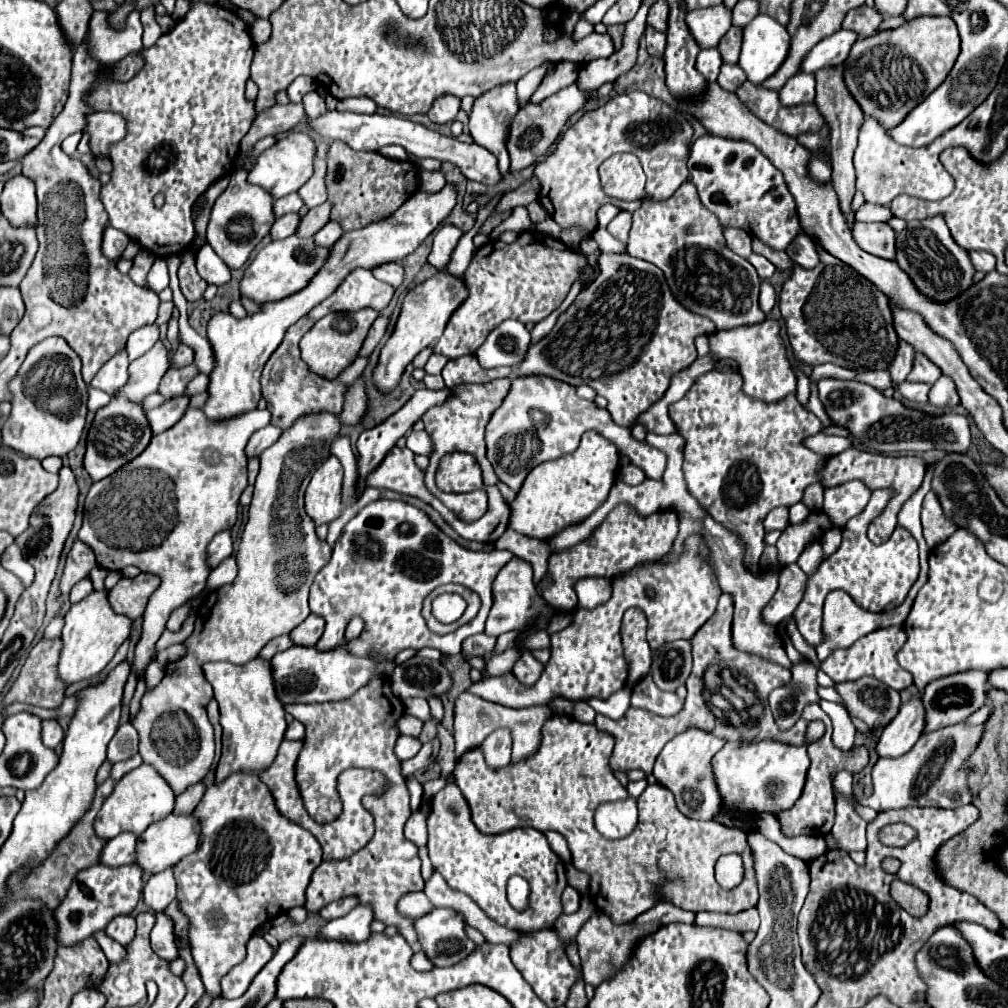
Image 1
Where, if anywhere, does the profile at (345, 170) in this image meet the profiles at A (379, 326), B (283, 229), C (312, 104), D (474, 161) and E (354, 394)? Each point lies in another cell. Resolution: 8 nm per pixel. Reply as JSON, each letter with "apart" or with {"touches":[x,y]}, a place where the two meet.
{"A":"apart","B":"apart","C":"apart","D":{"touches":[352,147]},"E":"apart"}

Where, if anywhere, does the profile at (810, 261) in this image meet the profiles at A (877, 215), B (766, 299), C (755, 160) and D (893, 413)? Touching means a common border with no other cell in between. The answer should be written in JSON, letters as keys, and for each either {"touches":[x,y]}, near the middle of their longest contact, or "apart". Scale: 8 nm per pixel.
{"A":"apart","B":"apart","C":{"touches":[793,239]},"D":"apart"}

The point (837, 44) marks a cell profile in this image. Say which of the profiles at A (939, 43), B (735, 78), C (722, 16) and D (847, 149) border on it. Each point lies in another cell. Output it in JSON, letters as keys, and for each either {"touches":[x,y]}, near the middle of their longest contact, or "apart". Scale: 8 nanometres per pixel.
{"A":{"touches":[849,50]},"B":"apart","C":"apart","D":{"touches":[828,66]}}

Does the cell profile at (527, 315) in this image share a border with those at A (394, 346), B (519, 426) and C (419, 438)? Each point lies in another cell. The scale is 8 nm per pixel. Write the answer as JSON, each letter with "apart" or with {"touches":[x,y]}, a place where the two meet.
{"A":{"touches":[455,310]},"B":"apart","C":"apart"}

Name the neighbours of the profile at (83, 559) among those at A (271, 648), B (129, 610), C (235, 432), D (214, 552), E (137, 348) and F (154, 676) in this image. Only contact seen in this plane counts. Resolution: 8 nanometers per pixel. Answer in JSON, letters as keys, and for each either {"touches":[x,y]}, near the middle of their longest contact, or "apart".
{"A":"apart","B":"apart","C":{"touches":[90,548]},"D":"apart","E":"apart","F":"apart"}

